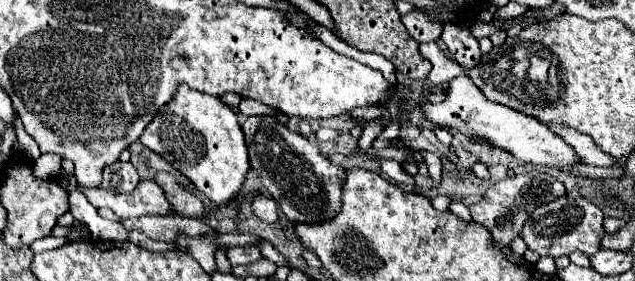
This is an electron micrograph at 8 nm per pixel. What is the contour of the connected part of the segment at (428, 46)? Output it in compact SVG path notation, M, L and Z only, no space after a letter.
M421 43L419 45L419 53L431 61L433 71L427 75L427 79L435 85L441 85L445 81L451 81L455 77L459 77L465 69L459 67L459 63L455 59L449 59L439 47L437 43Z

